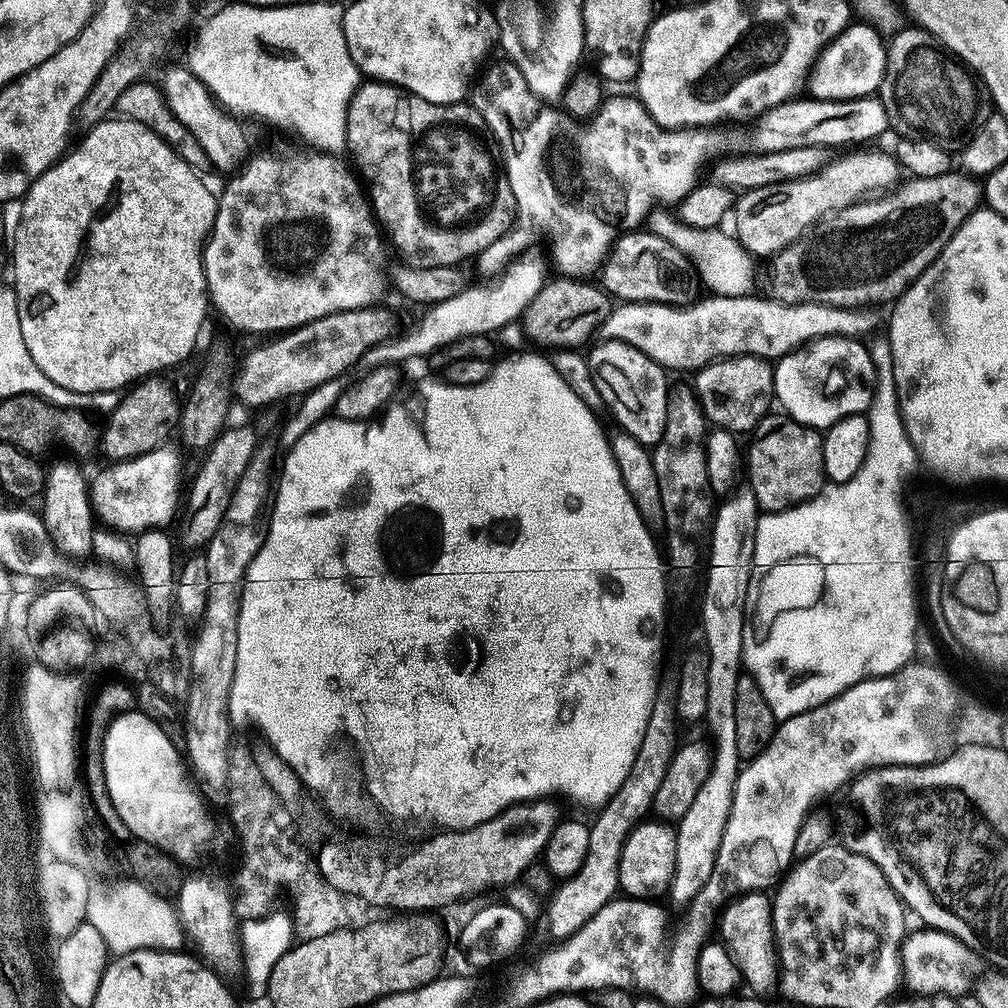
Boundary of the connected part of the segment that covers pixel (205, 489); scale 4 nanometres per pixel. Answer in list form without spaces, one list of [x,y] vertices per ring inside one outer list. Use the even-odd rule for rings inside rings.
[[[227,427],[205,453],[206,460],[201,464],[184,502],[182,520],[182,540],[188,546],[205,547],[210,538],[217,532],[225,517],[232,491],[237,482],[251,467],[250,460],[256,450],[256,434],[246,427]]]

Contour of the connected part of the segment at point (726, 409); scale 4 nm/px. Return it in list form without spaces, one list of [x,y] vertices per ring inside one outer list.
[[[728,356],[699,369],[695,376],[696,397],[700,399],[704,417],[709,425],[728,432],[751,433],[756,423],[769,415],[768,407],[774,404],[774,368],[763,356]]]

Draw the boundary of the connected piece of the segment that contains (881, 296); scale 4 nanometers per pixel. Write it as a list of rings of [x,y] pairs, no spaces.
[[[953,170],[938,178],[905,179],[881,196],[884,196],[881,200],[864,198],[836,209],[819,221],[810,234],[801,236],[771,257],[772,269],[768,272],[768,280],[772,283],[771,295],[784,304],[825,304],[831,308],[857,310],[868,306],[868,303],[884,304],[887,300],[899,300],[901,294],[936,261],[968,215],[981,207],[982,184],[975,175]]]

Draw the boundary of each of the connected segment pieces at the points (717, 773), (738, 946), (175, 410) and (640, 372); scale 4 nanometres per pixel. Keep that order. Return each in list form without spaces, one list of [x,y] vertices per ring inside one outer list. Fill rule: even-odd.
[[[720,692],[720,696],[712,696],[712,728],[716,728],[716,736],[712,740],[720,740],[720,744],[712,752],[712,769],[706,782],[702,782],[702,790],[698,790],[698,798],[694,798],[694,806],[690,806],[690,810],[686,810],[686,814],[678,822],[678,858],[670,889],[670,897],[672,896],[676,906],[687,905],[684,896],[694,899],[692,892],[698,894],[698,890],[702,890],[702,886],[710,882],[710,874],[718,858],[718,846],[730,818],[736,776],[742,767],[734,734],[733,696],[724,696],[724,692]]]
[[[746,892],[735,897],[719,913],[718,936],[740,967],[743,983],[748,983],[757,997],[768,998],[772,991],[777,991],[778,953],[776,935],[772,929],[772,901],[764,892]]]
[[[145,378],[139,381],[135,387],[123,393],[119,406],[106,416],[108,425],[105,426],[104,432],[102,428],[102,448],[104,444],[104,452],[109,456],[107,458],[109,461],[132,460],[135,456],[143,454],[143,452],[149,452],[161,447],[167,441],[164,439],[171,432],[173,435],[174,429],[180,422],[182,400],[179,395],[176,397],[175,390],[166,381],[160,379],[164,378]]]
[[[601,339],[599,343],[591,345],[592,353],[588,352],[586,357],[594,386],[597,387],[598,394],[604,399],[605,409],[610,414],[612,411],[613,418],[620,423],[619,427],[623,431],[629,432],[634,439],[642,442],[645,446],[655,446],[662,438],[662,430],[666,430],[666,406],[670,391],[669,373],[650,358],[646,358],[646,354],[642,354],[642,350],[634,350],[634,346],[630,346],[626,342]]]

